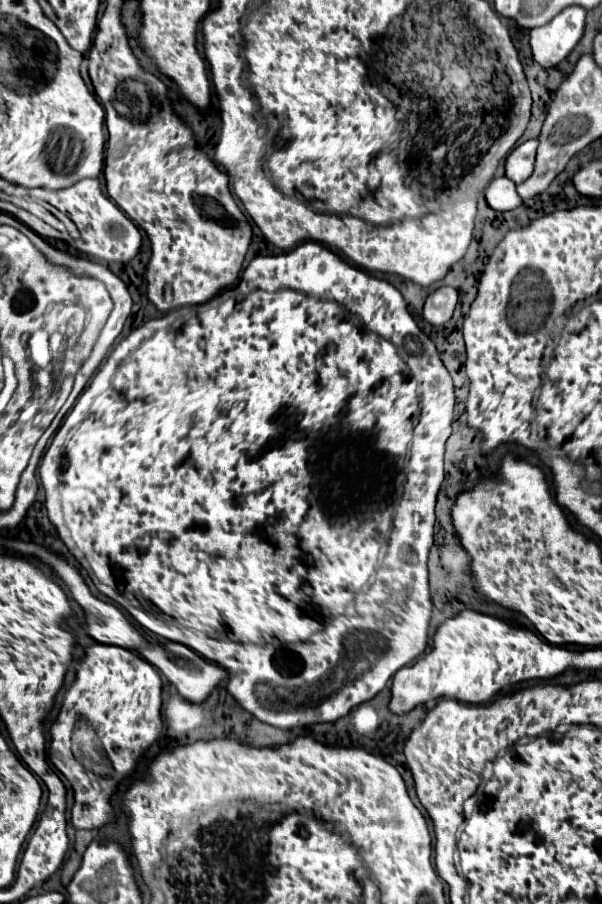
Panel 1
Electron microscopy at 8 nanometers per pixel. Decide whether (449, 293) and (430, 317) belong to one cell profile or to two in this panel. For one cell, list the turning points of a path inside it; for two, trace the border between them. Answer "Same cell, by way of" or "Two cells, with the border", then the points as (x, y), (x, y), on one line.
Same cell, by way of (445, 308)

